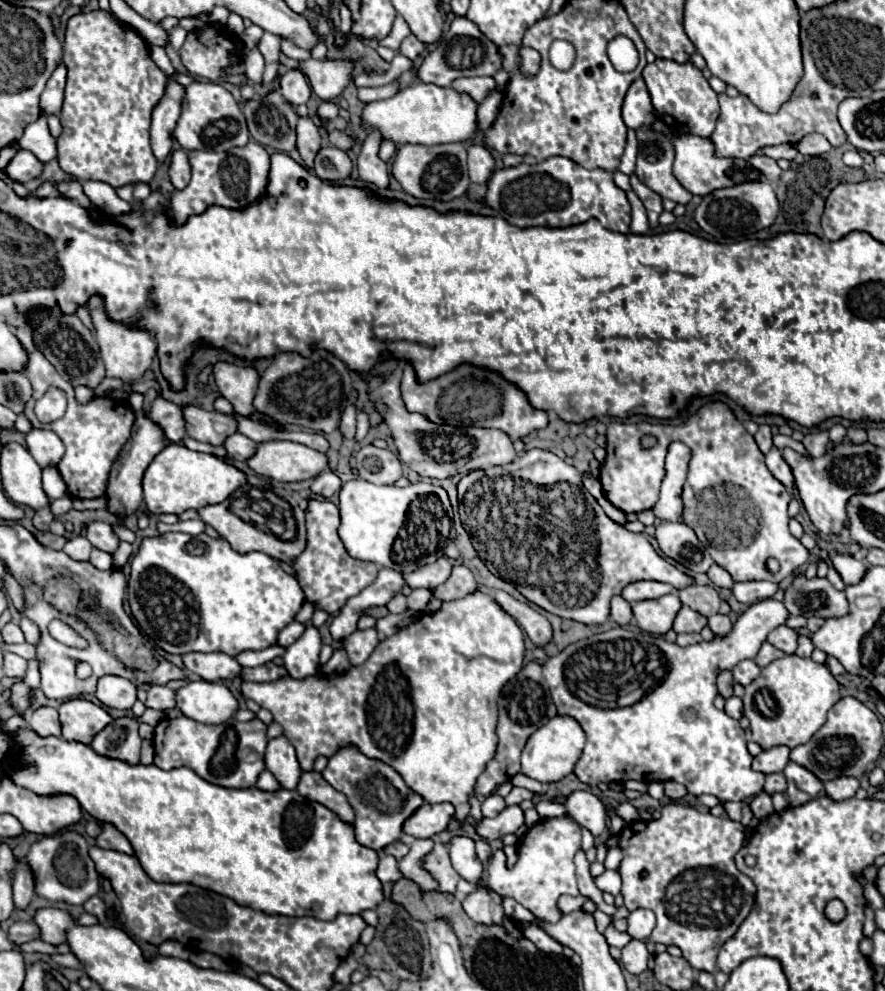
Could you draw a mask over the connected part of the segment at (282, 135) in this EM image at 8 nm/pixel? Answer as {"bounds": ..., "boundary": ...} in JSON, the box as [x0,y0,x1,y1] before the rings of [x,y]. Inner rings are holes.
{"bounds":[242,88,296,152],"boundary":[[[272,88],[264,98],[258,94],[242,104],[242,112],[248,122],[250,136],[278,152],[290,152],[296,148],[296,110],[284,100],[284,96]]]}

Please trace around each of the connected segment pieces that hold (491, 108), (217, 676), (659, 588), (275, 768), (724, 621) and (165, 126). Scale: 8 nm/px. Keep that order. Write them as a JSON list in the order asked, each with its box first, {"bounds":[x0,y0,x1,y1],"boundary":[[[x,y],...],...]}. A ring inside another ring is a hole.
[{"bounds":[477,90,504,129],"boundary":[[[493,90],[489,96],[482,101],[477,110],[478,128],[488,129],[494,122],[497,113],[500,110],[504,95]]]},{"bounds":[182,652,242,682],"boundary":[[[188,652],[182,656],[182,660],[184,660],[186,670],[202,676],[208,682],[234,678],[242,670],[242,666],[236,662],[236,658],[222,654],[222,652],[210,652],[210,654]]]},{"bounds":[622,580,676,602],"boundary":[[[642,580],[642,582],[632,582],[628,584],[624,590],[622,590],[622,598],[626,602],[638,602],[638,600],[650,600],[650,598],[660,598],[664,594],[670,594],[670,592],[676,592],[672,590],[672,586],[664,584],[664,582],[648,582],[648,580]]]},{"bounds":[266,736,300,790],"boundary":[[[286,736],[272,738],[266,748],[266,768],[276,776],[282,788],[294,790],[300,780],[300,764],[296,762],[294,746]]]},{"bounds":[708,614,732,638],"boundary":[[[722,614],[710,616],[710,618],[708,618],[708,626],[710,626],[710,630],[714,632],[714,636],[718,636],[718,638],[726,636],[726,634],[732,630],[730,618],[728,618],[728,616],[722,616]]]},{"bounds":[150,72,186,162],"boundary":[[[174,72],[168,80],[168,86],[164,90],[164,96],[152,110],[152,126],[150,126],[150,140],[152,150],[158,162],[162,162],[172,152],[172,132],[180,118],[182,100],[186,94],[186,88],[176,82],[178,72]]]}]

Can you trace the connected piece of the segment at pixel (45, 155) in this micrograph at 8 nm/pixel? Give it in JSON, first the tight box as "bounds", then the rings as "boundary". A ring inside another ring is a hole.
{"bounds":[18,116,56,162],"boundary":[[[40,116],[36,122],[28,124],[22,138],[18,140],[20,148],[24,150],[32,150],[36,154],[36,158],[40,158],[40,162],[48,162],[52,158],[56,158],[56,140],[52,138],[48,124],[46,124],[46,116]]]}

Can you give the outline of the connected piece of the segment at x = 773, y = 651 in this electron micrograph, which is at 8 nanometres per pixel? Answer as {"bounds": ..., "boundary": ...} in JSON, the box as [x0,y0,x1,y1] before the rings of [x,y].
{"bounds":[756,642,784,668],"boundary":[[[764,642],[762,648],[760,648],[760,652],[758,652],[758,656],[756,656],[756,664],[758,664],[760,668],[764,668],[764,666],[768,666],[772,660],[782,658],[782,656],[784,656],[782,650],[774,648],[770,642]]]}

